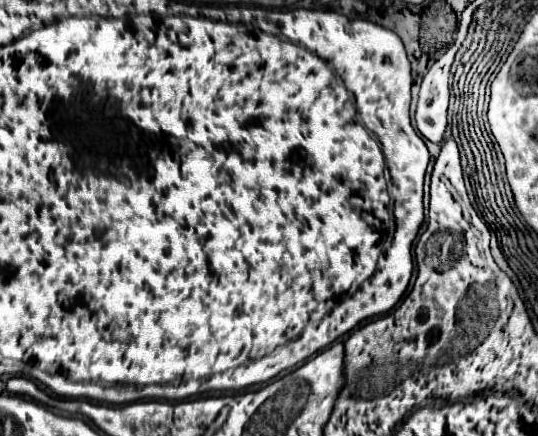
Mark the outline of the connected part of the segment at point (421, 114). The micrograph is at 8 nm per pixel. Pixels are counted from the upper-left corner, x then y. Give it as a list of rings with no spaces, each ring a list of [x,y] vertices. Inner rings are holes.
[[[456,46],[446,48],[422,80],[418,110],[416,110],[416,124],[422,136],[426,136],[430,142],[440,142],[448,124],[446,120],[446,110],[450,100],[448,76],[450,76],[450,66],[454,62],[456,50],[458,50]]]

